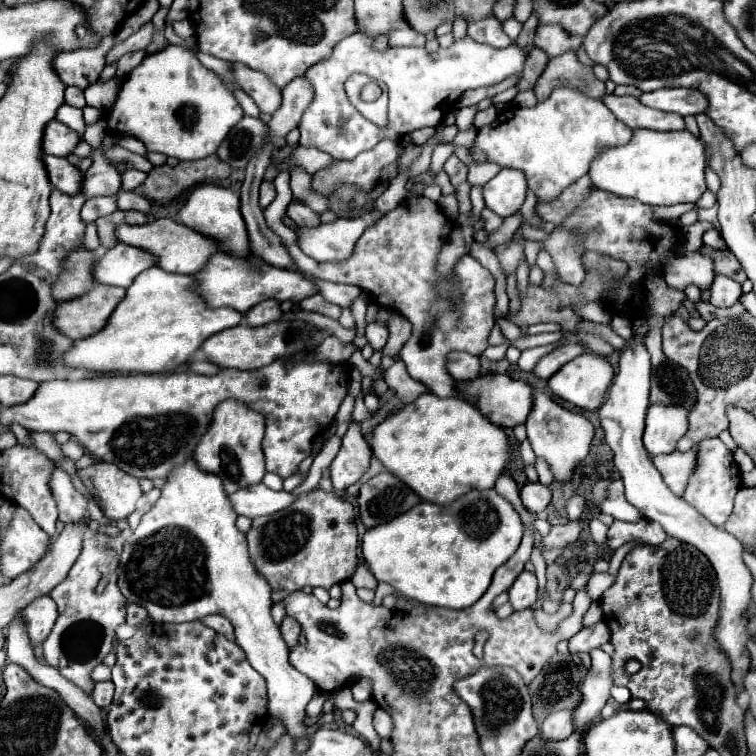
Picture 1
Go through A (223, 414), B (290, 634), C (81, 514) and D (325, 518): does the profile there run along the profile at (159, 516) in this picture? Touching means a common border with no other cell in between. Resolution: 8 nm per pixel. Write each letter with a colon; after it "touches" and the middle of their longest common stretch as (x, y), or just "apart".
A: touches (212, 474)
B: touches (283, 638)
C: apart
D: touches (256, 571)

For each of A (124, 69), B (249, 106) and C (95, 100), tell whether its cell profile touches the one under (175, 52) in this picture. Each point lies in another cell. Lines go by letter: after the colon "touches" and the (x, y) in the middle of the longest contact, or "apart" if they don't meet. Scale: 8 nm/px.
A: touches (134, 67)
B: touches (235, 97)
C: touches (116, 98)

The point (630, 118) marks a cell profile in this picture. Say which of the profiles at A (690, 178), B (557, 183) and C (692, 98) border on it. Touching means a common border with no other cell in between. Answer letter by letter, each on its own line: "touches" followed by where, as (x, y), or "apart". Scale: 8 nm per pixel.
A: touches (659, 130)
B: touches (616, 116)
C: touches (658, 109)

